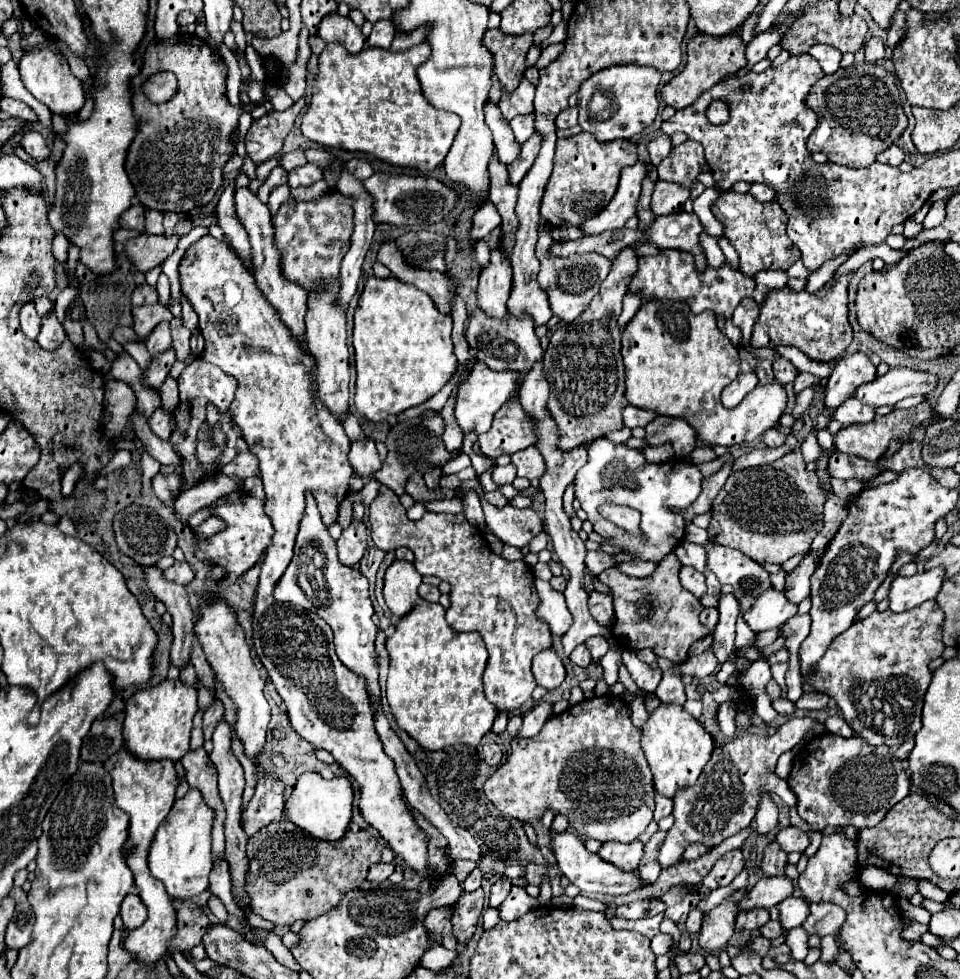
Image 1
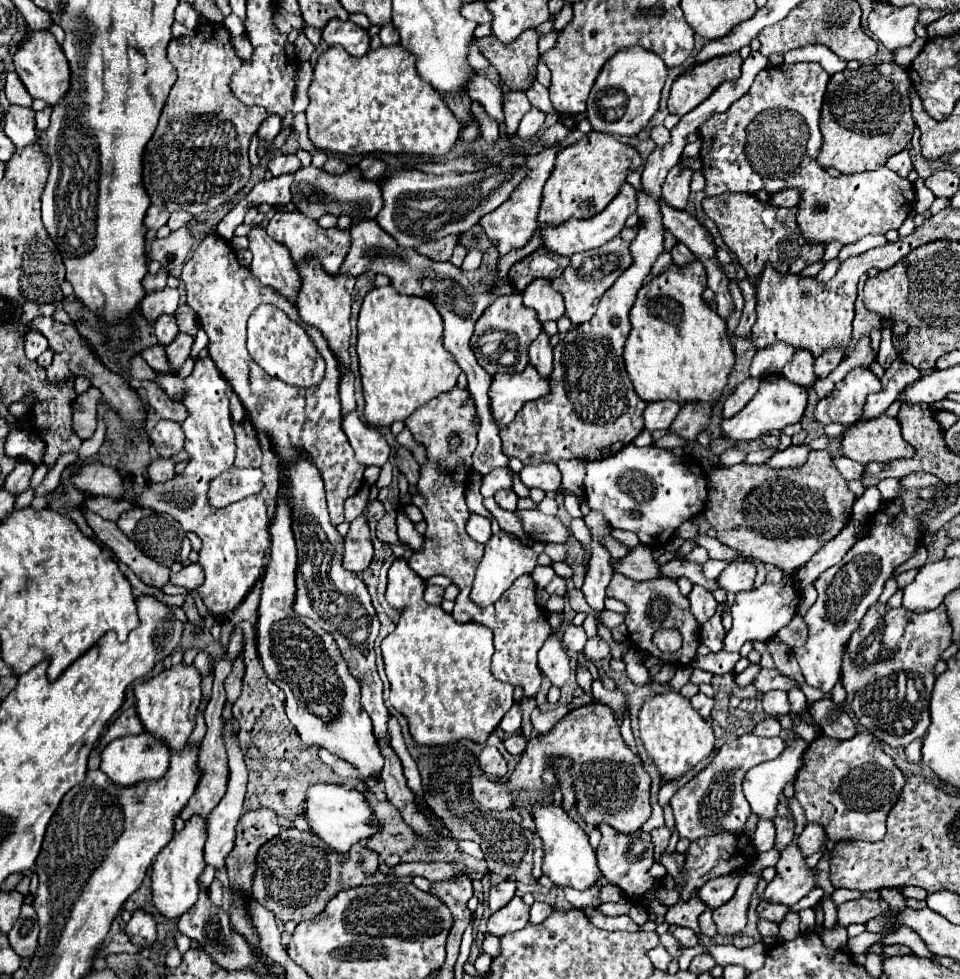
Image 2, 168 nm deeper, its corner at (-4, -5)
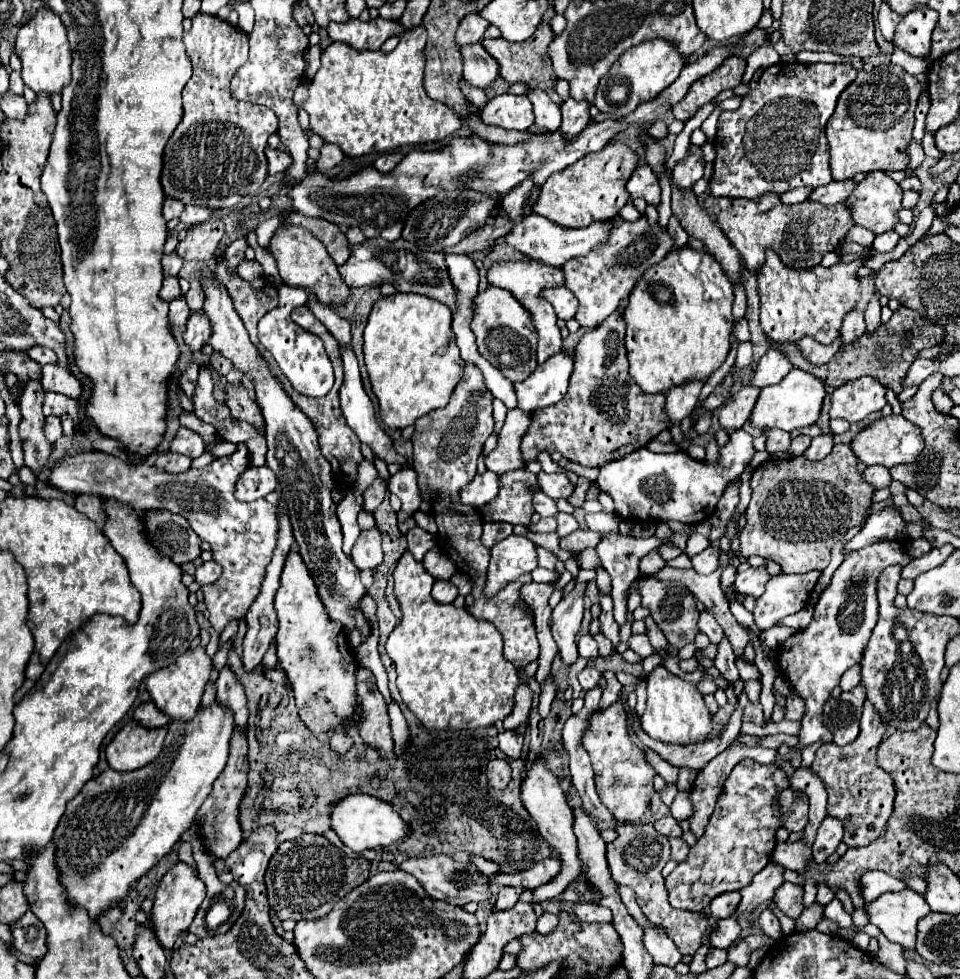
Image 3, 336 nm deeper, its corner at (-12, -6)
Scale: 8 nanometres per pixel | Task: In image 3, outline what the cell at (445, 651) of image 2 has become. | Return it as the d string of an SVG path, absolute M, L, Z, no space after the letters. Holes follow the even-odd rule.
M405 552L393 572L395 576L395 596L401 604L401 612L403 612L403 620L395 626L395 630L389 634L389 640L387 640L387 654L389 658L393 660L395 668L397 668L397 688L399 688L399 694L401 694L401 700L407 704L407 708L419 718L419 722L429 730L429 732L435 732L435 730L463 730L463 728L487 728L487 726L493 726L495 722L499 720L505 720L513 708L515 708L515 690L519 688L521 684L521 678L519 678L519 672L517 668L511 664L511 662L503 662L503 640L501 640L501 634L497 632L497 628L493 624L489 624L487 620L477 620L473 616L467 614L465 608L455 608L453 604L439 604L431 598L431 586L433 586L433 576L423 568L421 562L417 562L413 558L411 552Z

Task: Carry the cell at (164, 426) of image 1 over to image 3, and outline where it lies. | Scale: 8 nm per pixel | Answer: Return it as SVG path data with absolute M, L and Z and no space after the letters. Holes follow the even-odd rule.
M179 428L169 450L175 454L185 454L189 458L197 458L205 452L205 442L197 432L193 432L189 428Z

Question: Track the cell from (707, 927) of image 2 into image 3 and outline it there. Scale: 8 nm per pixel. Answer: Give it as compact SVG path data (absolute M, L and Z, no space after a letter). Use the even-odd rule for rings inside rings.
M733 916L727 918L727 920L723 918L723 920L717 922L717 930L711 936L711 946L729 948L737 940L739 932L741 932L741 928L739 928L739 924L737 924L737 920Z

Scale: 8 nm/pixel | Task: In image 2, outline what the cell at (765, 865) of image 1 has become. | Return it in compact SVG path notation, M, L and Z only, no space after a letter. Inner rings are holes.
M781 801L777 805L777 815L773 819L775 827L777 827L777 839L775 839L775 847L779 851L783 851L795 837L793 829L795 829L795 821L793 821L793 813L787 809L787 805Z

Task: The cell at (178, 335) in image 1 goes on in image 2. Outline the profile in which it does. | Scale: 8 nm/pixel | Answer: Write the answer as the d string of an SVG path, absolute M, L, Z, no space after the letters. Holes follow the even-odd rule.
M179 305L177 307L177 323L179 323L179 331L195 335L199 331L199 321L197 321L197 313L193 313L193 309L189 305Z

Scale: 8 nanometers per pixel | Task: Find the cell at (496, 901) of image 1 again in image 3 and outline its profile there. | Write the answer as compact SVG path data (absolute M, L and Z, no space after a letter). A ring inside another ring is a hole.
M501 888L499 896L497 896L495 908L497 910L509 910L509 908L513 908L519 902L521 892L523 892L521 888Z

